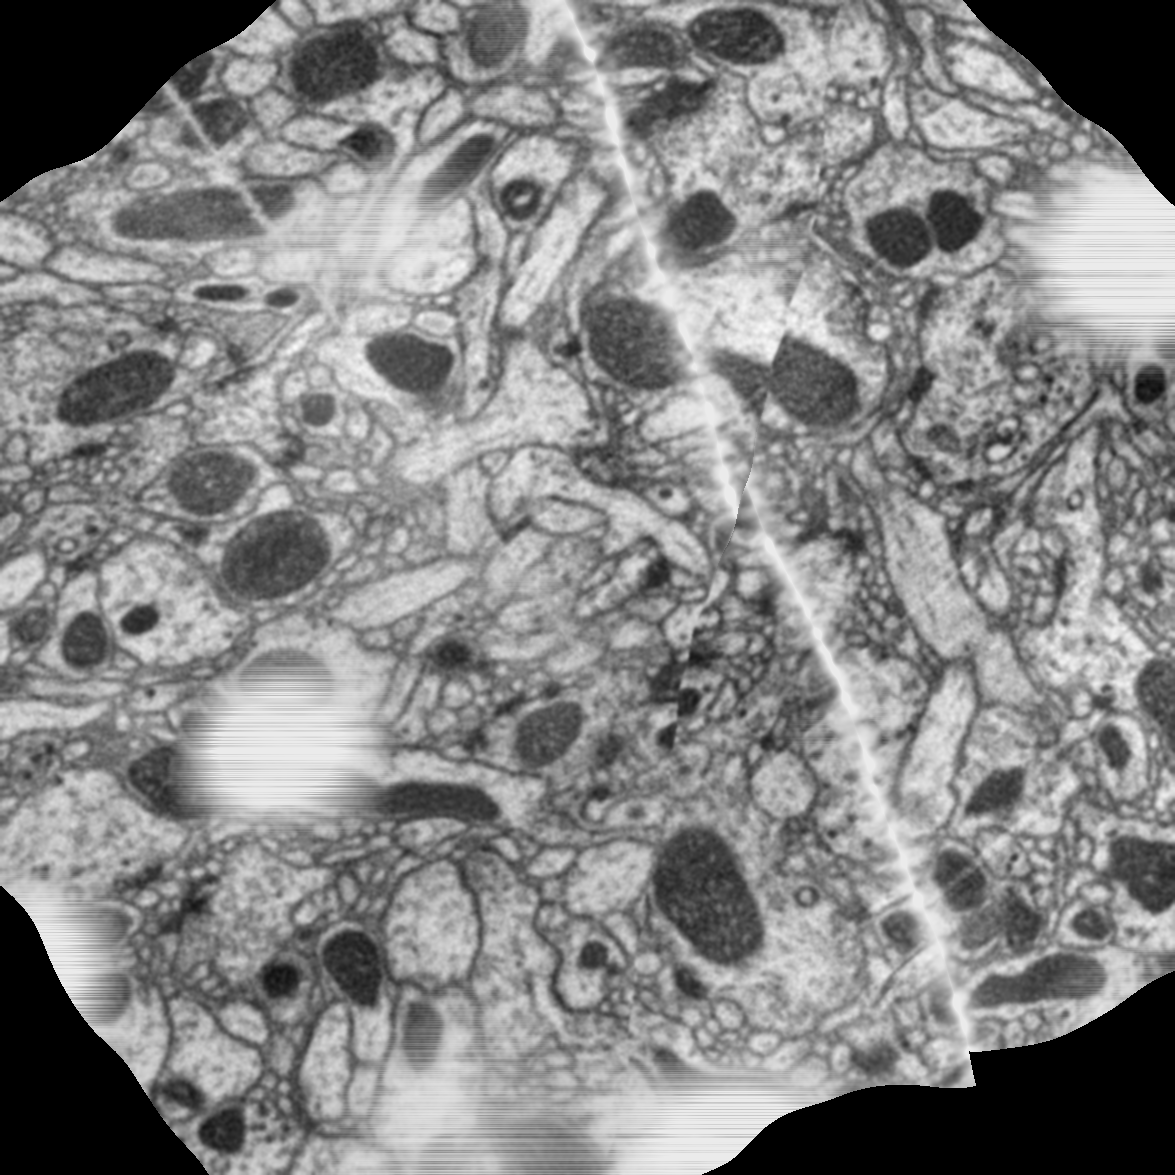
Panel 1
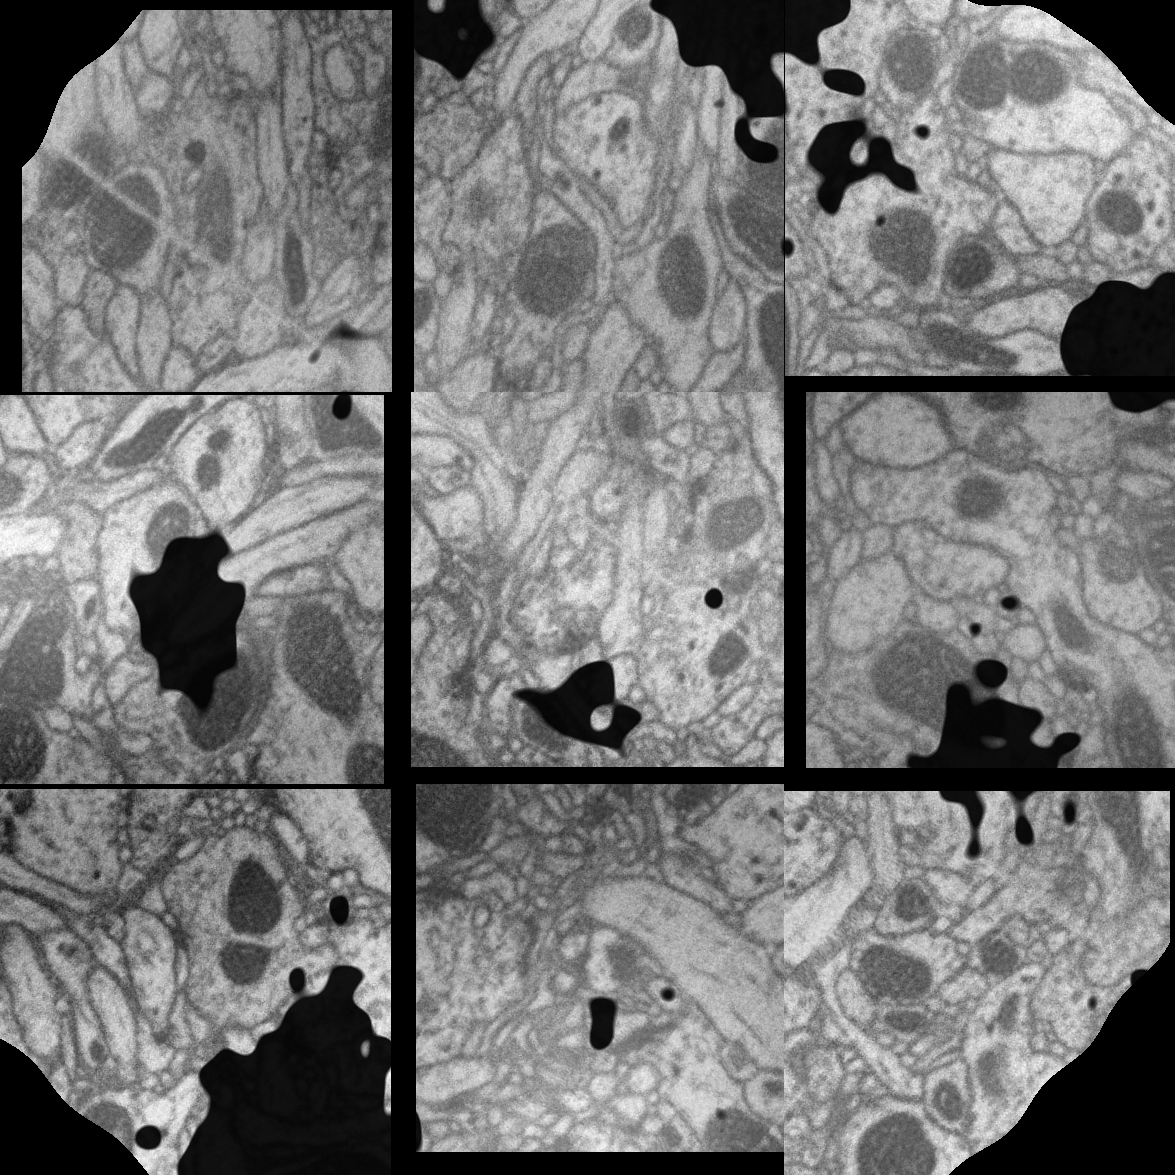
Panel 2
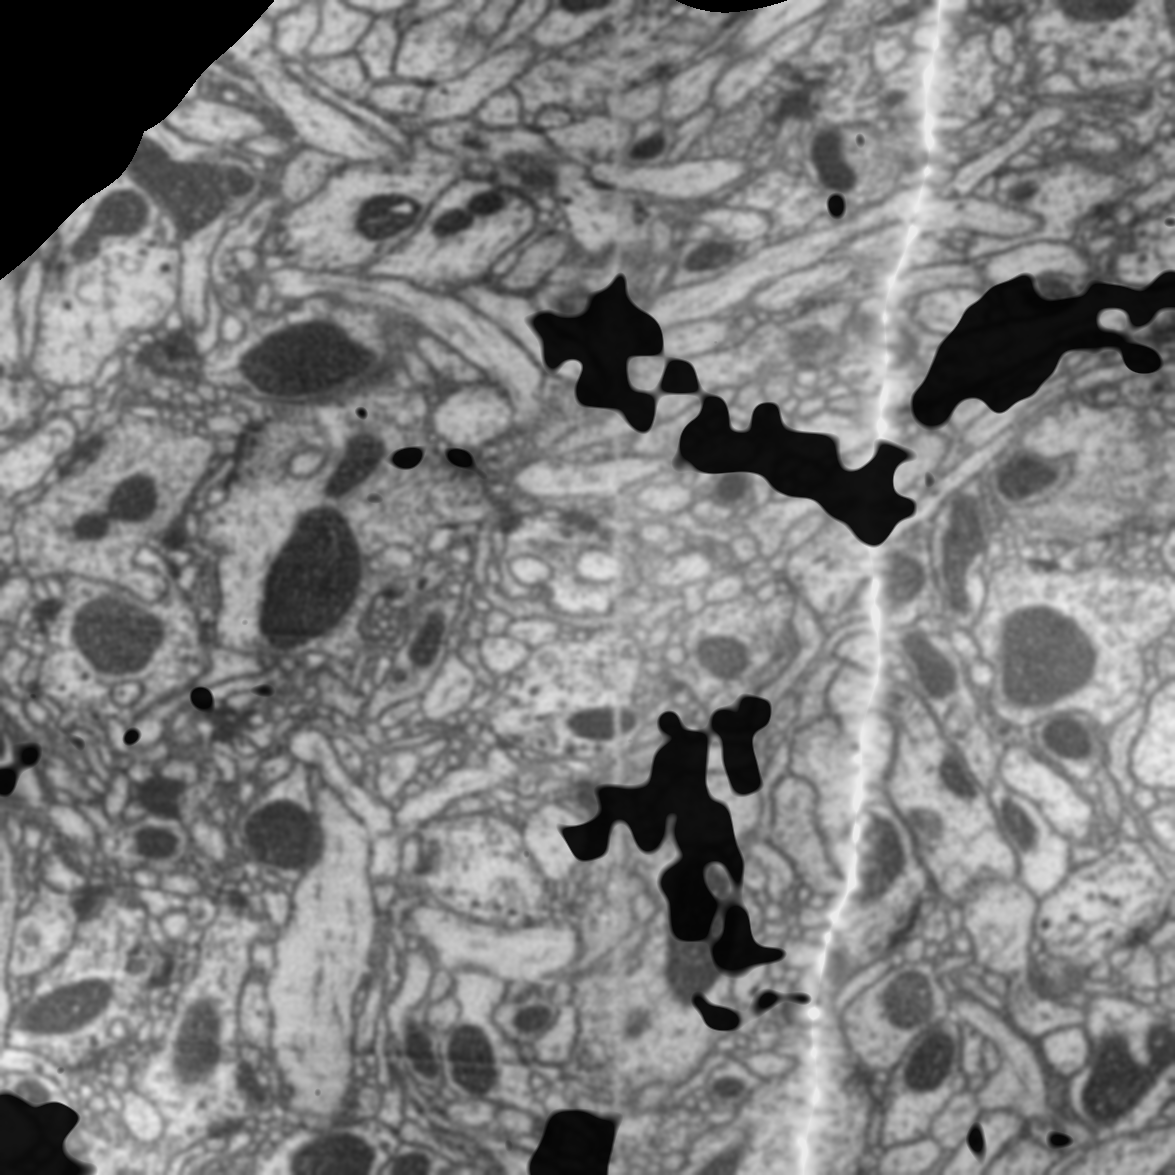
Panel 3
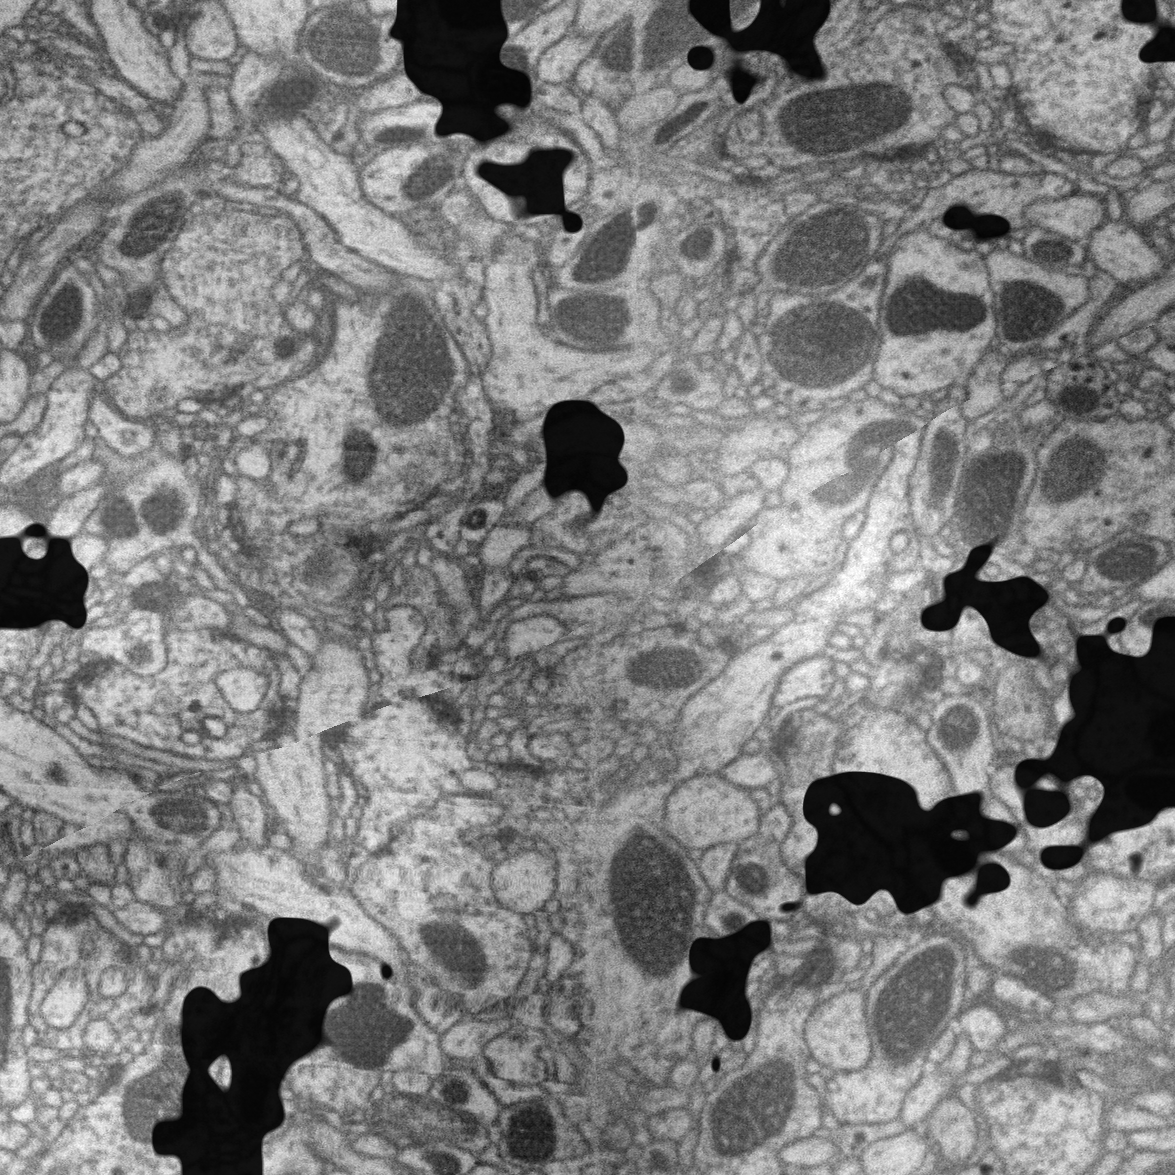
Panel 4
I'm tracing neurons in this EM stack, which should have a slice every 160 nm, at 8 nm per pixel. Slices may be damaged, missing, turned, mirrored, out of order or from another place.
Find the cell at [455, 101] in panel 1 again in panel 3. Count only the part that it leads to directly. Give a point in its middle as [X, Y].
[403, 98]

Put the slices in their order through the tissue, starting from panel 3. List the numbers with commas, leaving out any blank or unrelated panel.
3, 2, 1, 4

